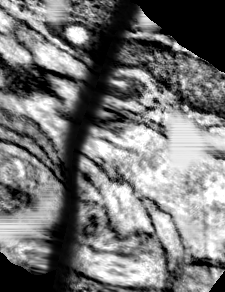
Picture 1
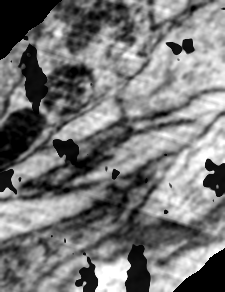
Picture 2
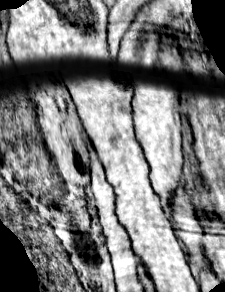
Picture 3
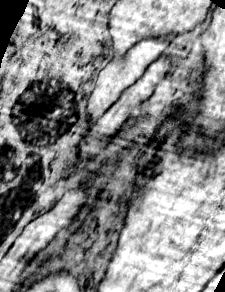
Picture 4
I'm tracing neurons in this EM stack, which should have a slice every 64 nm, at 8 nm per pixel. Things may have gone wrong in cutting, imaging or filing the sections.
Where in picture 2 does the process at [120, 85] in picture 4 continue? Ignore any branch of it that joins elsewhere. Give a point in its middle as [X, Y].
[102, 116]

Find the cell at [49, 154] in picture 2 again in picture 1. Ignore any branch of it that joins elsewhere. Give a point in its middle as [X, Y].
[47, 56]

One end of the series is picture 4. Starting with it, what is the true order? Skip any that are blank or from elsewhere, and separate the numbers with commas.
4, 2, 1, 3

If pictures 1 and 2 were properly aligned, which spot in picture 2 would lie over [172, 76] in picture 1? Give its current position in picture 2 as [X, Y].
[81, 47]

